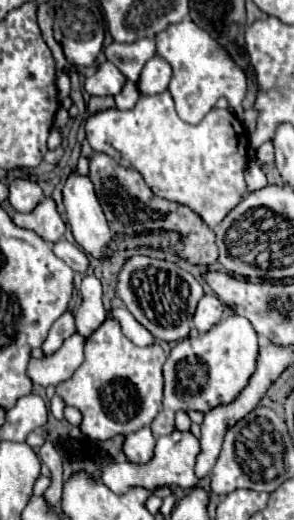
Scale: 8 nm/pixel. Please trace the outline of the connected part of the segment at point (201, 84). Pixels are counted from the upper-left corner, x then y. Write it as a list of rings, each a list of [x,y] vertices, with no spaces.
[[[189,17],[173,23],[171,27],[159,31],[155,35],[157,55],[167,59],[173,69],[173,77],[169,83],[169,93],[175,101],[175,109],[179,117],[187,123],[199,123],[217,103],[219,97],[229,99],[229,109],[239,109],[245,97],[245,73],[243,69],[229,57],[225,47],[211,37],[209,31],[195,25]]]

